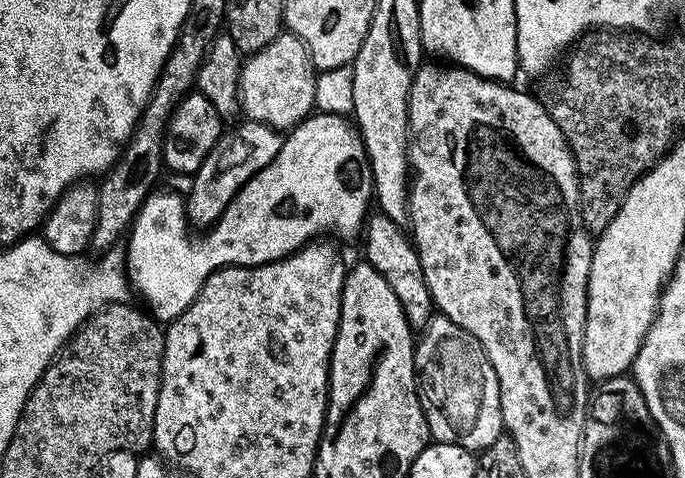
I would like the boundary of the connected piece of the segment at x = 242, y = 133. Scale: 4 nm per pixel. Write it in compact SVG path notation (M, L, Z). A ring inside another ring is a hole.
M248 120L237 126L233 132L225 131L220 141L206 154L206 162L191 177L192 189L186 192L188 219L197 229L204 230L216 223L220 215L230 206L230 202L240 193L240 188L254 178L282 150L284 136L269 124L259 124Z

